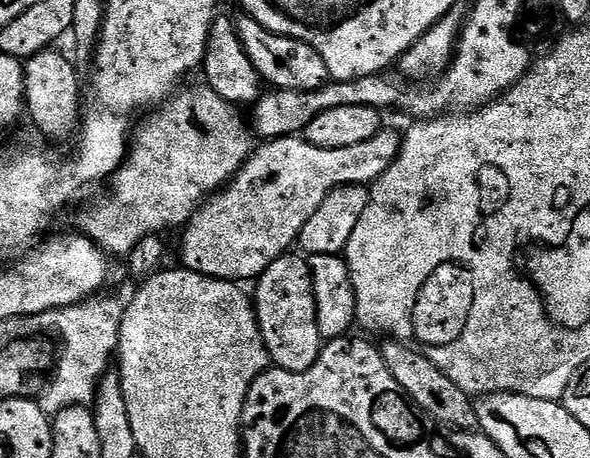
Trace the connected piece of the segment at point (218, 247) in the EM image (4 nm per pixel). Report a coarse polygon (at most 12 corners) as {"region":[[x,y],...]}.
{"region":[[402,134],[266,140],[181,231],[185,269],[258,279]]}

